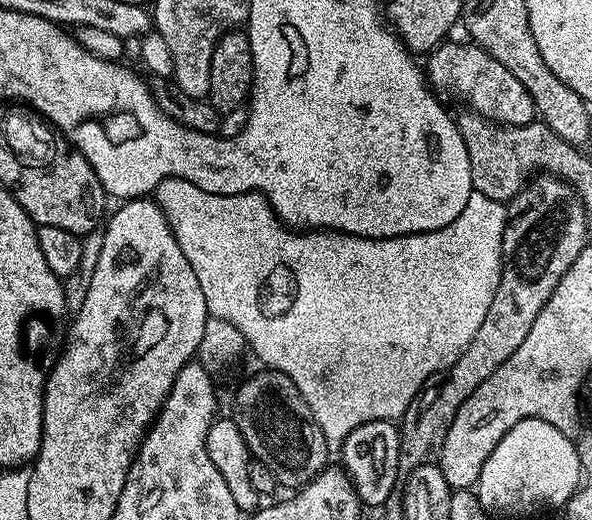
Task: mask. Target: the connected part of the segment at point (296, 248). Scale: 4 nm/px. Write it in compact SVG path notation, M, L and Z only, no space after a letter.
M167 185L156 187L153 192L154 202L158 203L163 208L163 216L167 218L167 222L171 224L171 232L175 235L177 245L181 245L181 253L185 253L185 257L189 261L189 265L193 265L193 273L197 273L197 282L201 284L201 293L205 293L205 305L207 306L208 316L211 316L214 311L219 311L219 317L223 315L223 311L227 311L227 315L231 315L231 311L255 311L255 319L259 319L259 323L263 323L263 327L259 327L259 331L267 331L267 323L271 323L271 311L275 311L275 315L279 315L279 311L287 311L287 335L271 335L271 339L263 339L263 335L259 335L259 339L255 339L255 335L251 335L251 340L247 342L247 347L250 350L255 350L255 355L260 359L264 368L272 371L280 371L293 381L293 385L297 385L297 389L301 393L301 397L305 397L305 401L311 410L311 416L314 417L315 423L321 429L321 433L325 437L328 448L339 449L346 444L347 438L356 431L361 425L365 425L369 421L377 421L378 419L398 420L407 411L407 406L413 402L415 398L424 390L427 378L434 371L438 373L446 372L457 361L457 357L461 357L461 353L465 353L465 349L469 345L469 341L473 341L473 337L477 337L477 329L481 329L481 321L485 321L485 313L489 313L489 305L493 302L493 293L497 293L497 285L501 281L501 269L503 268L503 235L504 229L507 226L507 209L504 204L493 201L489 197L485 197L481 192L472 190L469 201L465 201L465 209L461 209L461 214L449 225L443 226L439 230L426 231L420 235L402 235L396 239L362 239L356 235L344 235L338 231L325 231L322 229L311 229L306 233L296 233L294 230L288 229L280 224L275 218L271 207L267 200L258 193L248 193L245 195L234 196L233 202L229 201L226 195L210 195L201 189L190 185Z

